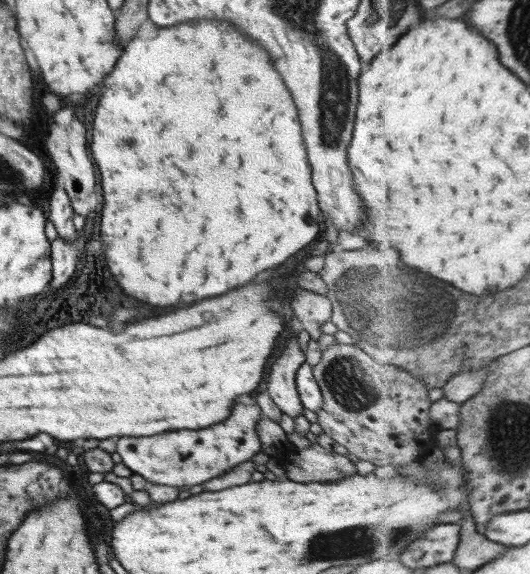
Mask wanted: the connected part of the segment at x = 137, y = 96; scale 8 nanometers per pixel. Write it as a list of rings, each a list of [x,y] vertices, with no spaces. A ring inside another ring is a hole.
[[[195,20],[187,24],[183,22],[175,26],[158,27],[157,35],[152,39],[131,38],[113,70],[105,76],[105,91],[95,105],[97,114],[89,148],[93,160],[97,162],[105,196],[101,216],[101,240],[105,240],[109,246],[105,260],[121,290],[135,300],[147,300],[145,304],[151,306],[163,308],[189,304],[201,298],[225,294],[239,284],[251,282],[259,272],[285,262],[319,234],[321,212],[317,206],[315,188],[311,184],[312,169],[307,162],[307,148],[303,144],[297,110],[289,90],[281,86],[281,78],[277,76],[269,56],[265,56],[265,50],[259,50],[255,44],[251,44],[251,40],[229,28],[229,24],[231,22],[225,24],[223,20]]]

